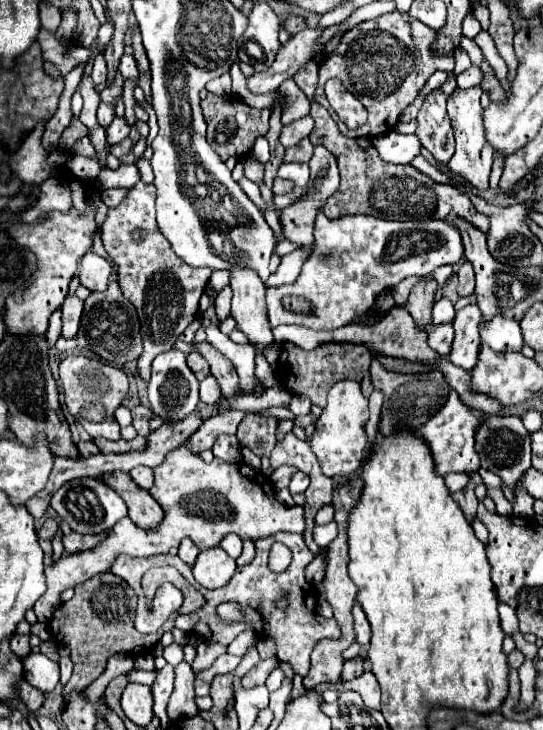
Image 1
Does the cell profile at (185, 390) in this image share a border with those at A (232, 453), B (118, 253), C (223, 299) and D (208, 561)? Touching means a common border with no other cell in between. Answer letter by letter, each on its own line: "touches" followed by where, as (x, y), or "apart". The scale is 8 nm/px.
A: apart
B: touches (155, 358)
C: apart
D: apart

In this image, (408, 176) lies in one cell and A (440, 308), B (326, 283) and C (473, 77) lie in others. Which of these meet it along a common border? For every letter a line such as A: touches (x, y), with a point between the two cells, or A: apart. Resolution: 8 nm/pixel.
A: apart
B: touches (385, 218)
C: apart

